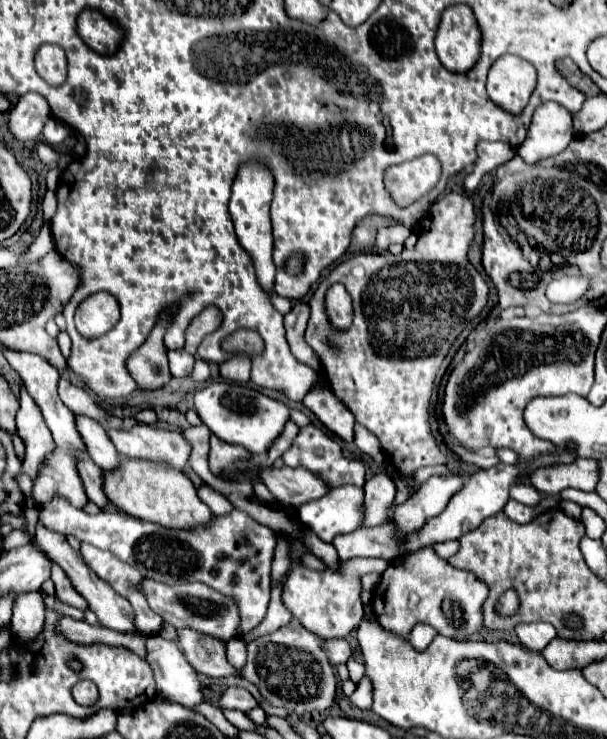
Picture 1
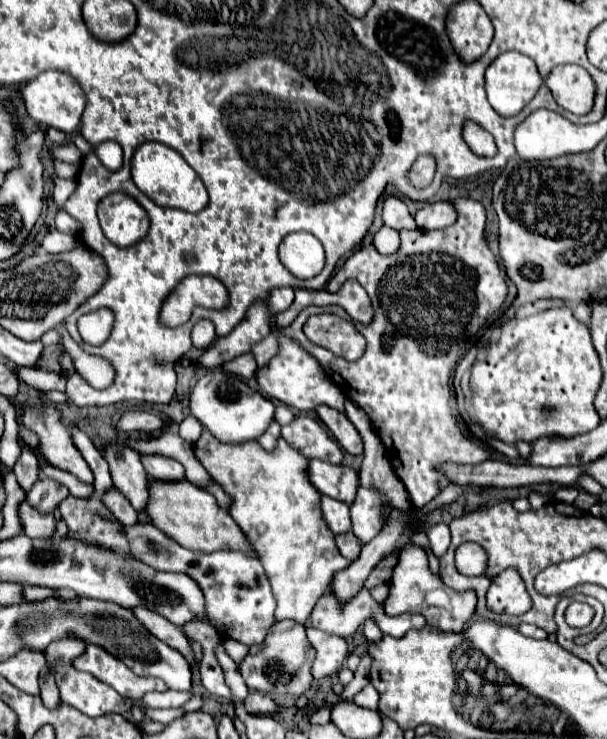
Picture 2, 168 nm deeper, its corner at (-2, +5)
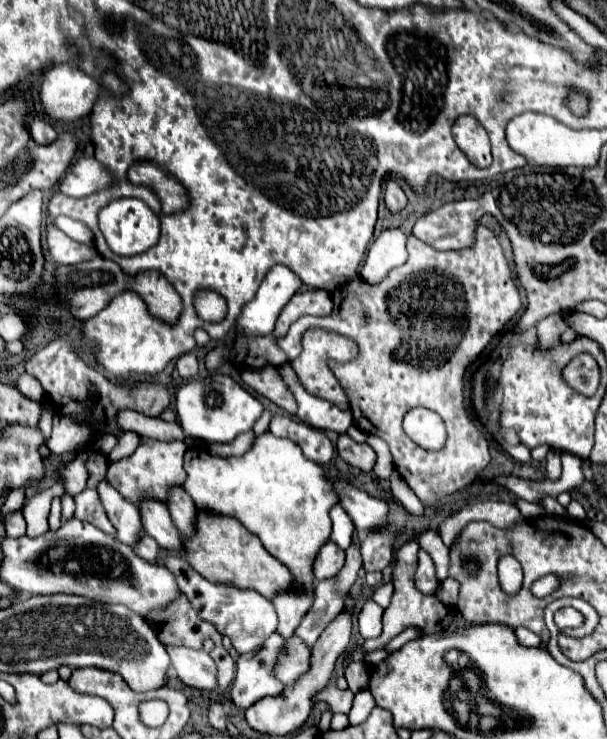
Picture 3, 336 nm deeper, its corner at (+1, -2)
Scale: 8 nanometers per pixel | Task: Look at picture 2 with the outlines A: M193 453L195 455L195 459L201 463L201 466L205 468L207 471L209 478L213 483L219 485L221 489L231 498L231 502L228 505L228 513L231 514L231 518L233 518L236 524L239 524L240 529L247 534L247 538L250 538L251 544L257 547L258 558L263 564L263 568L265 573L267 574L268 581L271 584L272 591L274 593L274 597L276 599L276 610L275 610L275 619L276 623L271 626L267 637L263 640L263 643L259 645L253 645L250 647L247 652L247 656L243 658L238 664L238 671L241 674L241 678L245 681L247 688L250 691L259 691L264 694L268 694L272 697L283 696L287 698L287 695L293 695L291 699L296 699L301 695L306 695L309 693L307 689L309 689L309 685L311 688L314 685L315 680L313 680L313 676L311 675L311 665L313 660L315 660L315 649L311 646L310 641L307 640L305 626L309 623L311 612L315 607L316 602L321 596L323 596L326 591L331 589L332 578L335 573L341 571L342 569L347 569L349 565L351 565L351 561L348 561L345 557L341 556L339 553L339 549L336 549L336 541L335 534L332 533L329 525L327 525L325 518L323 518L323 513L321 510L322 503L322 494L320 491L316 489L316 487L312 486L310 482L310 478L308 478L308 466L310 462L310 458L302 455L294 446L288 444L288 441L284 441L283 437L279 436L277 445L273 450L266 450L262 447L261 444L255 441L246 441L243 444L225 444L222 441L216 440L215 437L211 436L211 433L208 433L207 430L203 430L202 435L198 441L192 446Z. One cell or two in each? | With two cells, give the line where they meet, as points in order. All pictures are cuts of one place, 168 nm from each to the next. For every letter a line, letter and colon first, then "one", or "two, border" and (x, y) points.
A: two, border (276, 620), (295, 620), (304, 626)

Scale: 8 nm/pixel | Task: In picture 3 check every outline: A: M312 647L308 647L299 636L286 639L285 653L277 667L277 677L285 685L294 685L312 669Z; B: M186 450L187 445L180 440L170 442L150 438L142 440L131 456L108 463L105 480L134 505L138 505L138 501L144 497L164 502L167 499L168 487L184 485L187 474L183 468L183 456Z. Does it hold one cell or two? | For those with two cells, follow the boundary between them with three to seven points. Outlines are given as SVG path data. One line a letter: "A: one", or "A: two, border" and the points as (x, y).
A: one
B: one

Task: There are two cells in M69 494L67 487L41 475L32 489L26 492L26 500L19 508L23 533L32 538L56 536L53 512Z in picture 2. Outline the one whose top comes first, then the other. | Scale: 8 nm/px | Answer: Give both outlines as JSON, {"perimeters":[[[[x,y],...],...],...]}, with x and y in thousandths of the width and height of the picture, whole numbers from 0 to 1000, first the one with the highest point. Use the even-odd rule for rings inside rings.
{"perimeters":[[[[68,643],[53,662],[43,666],[43,678],[64,693],[81,694],[89,693],[114,668],[110,659]]],[[[36,678],[31,698],[38,709],[38,721],[53,728],[84,728],[92,725],[92,704],[87,693],[71,694],[48,679]]]]}

